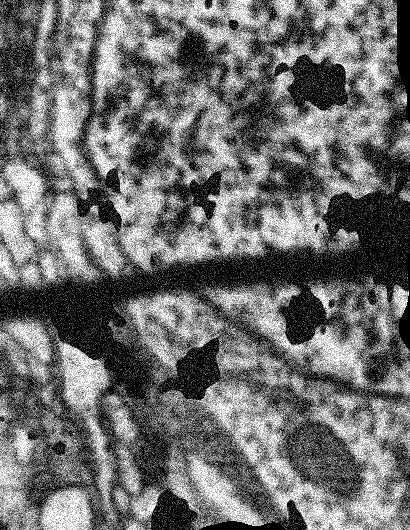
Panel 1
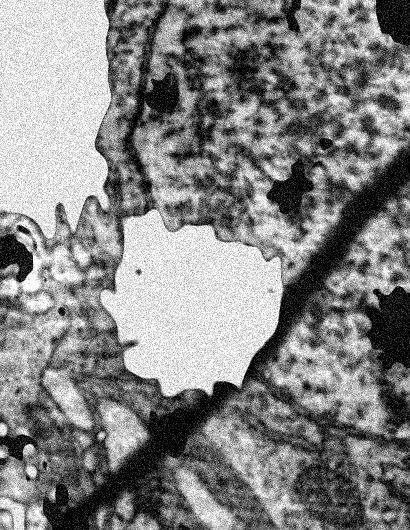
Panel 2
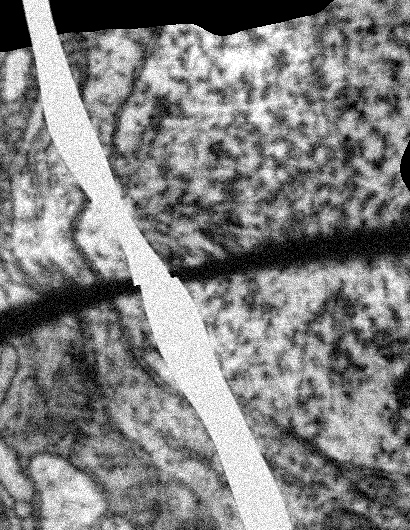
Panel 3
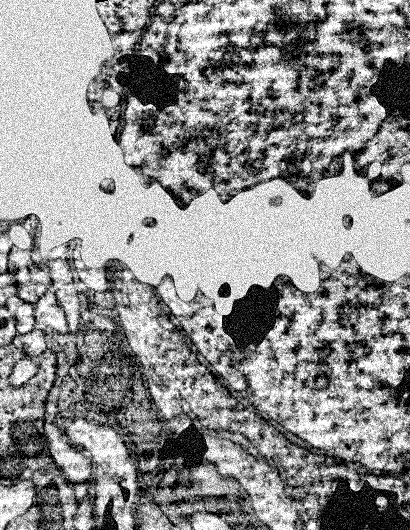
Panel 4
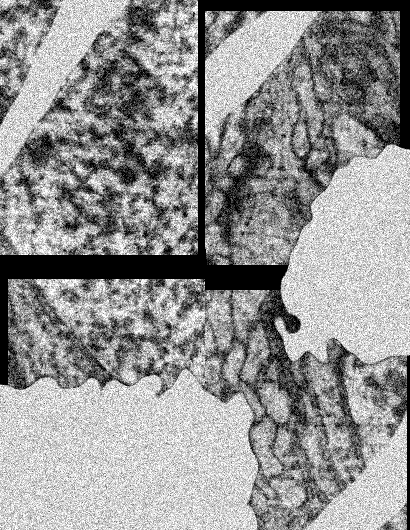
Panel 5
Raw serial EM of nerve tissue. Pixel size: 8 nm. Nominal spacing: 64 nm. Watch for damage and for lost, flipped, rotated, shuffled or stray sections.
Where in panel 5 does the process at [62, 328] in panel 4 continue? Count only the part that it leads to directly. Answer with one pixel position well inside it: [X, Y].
[292, 495]

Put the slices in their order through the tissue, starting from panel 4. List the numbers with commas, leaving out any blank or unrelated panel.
4, 3, 2, 1, 5

